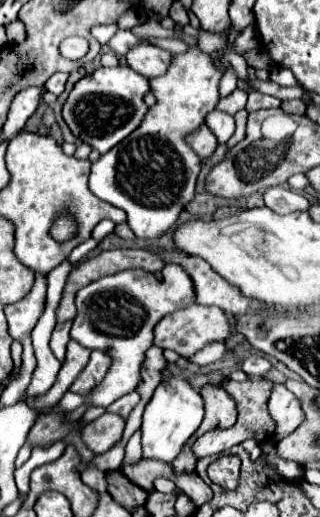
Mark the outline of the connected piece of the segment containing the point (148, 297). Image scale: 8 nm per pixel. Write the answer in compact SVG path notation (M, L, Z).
M176 263L166 265L160 273L148 273L142 269L128 269L116 275L102 277L88 287L82 287L76 295L78 315L70 329L70 337L82 343L88 349L102 349L110 353L112 367L104 381L92 389L88 395L66 393L54 407L58 413L70 413L80 405L90 407L108 407L122 395L130 393L138 385L140 365L144 361L144 353L152 347L152 329L154 325L168 313L188 307L190 299L196 299L194 283L190 275Z

